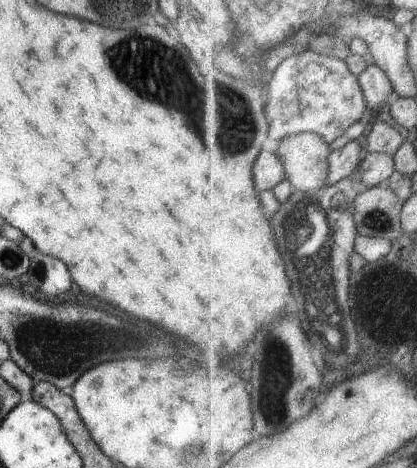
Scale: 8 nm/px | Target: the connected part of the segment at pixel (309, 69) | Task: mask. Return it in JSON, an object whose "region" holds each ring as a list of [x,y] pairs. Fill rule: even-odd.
{"region":[[[315,47],[282,61],[269,79],[266,114],[270,119],[271,137],[275,141],[290,135],[315,132],[329,143],[335,143],[363,119],[370,108],[360,76],[351,71],[346,60]]]}

